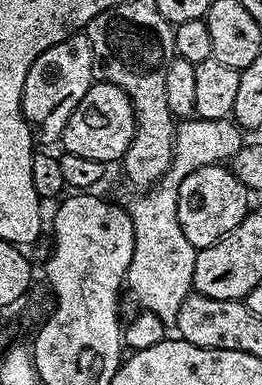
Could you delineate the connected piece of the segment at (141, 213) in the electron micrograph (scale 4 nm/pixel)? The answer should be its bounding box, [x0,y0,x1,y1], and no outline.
[126,117,244,327]

